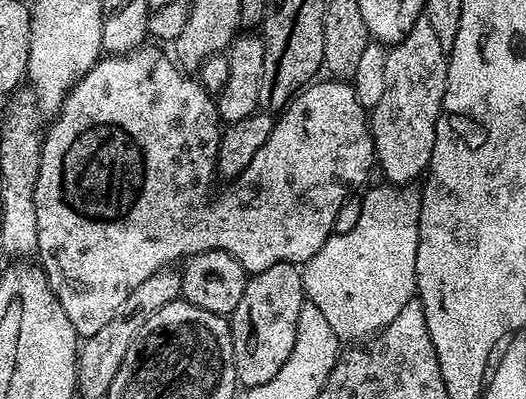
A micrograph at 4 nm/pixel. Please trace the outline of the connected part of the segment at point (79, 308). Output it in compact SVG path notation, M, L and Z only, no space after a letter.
M145 44L129 54L101 57L100 61L90 68L90 72L86 72L86 76L78 80L74 89L68 91L60 109L51 119L52 127L49 130L47 127L42 138L38 180L34 188L34 212L38 216L38 262L48 277L50 288L58 296L58 304L62 304L62 312L66 312L70 324L81 339L94 336L94 332L99 332L105 324L110 324L110 320L124 307L126 298L144 280L154 276L159 270L171 267L176 261L179 263L191 258L194 254L205 254L207 250L221 250L234 256L234 260L238 260L238 264L242 264L242 268L249 275L270 268L270 264L308 262L310 256L314 256L314 252L318 252L318 248L322 248L322 244L326 244L328 237L335 231L342 204L357 193L356 189L367 180L368 173L374 170L376 149L372 143L369 111L365 110L349 83L316 80L305 86L288 103L283 113L275 119L270 140L266 140L266 144L258 148L254 160L250 160L248 167L231 184L225 185L228 187L212 202L212 178L217 177L216 157L222 129L213 95L203 90L199 81L191 73L181 70L169 55L167 58L162 51L155 48L160 49L155 45Z

